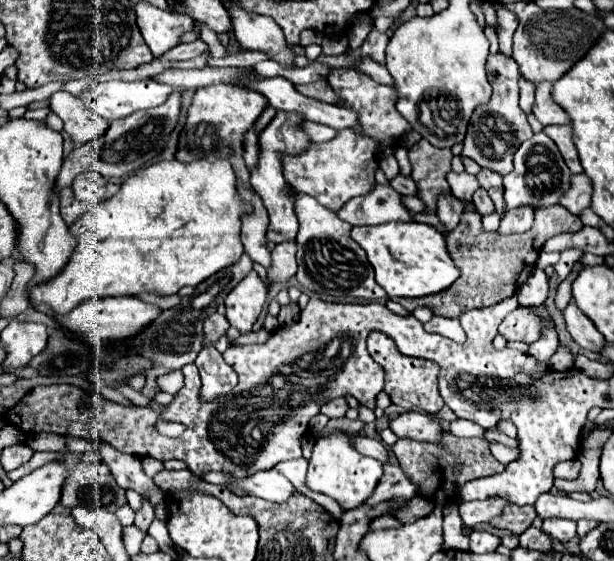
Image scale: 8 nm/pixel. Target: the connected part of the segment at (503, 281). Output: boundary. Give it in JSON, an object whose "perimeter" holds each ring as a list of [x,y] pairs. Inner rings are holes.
{"perimeter":[[[553,205],[545,209],[535,211],[535,223],[529,231],[521,235],[499,235],[499,233],[485,233],[482,230],[481,215],[477,212],[463,212],[461,223],[455,231],[445,235],[447,251],[455,263],[455,267],[461,271],[457,283],[453,287],[447,287],[445,291],[439,291],[437,295],[421,297],[421,299],[399,299],[399,303],[413,311],[417,307],[431,307],[435,315],[455,319],[463,311],[473,307],[487,307],[501,303],[503,299],[515,295],[515,291],[521,289],[525,279],[533,273],[533,267],[539,259],[539,253],[543,249],[543,243],[551,239],[553,235],[567,233],[567,231],[579,231],[583,227],[581,219],[573,213],[569,213],[563,205]]]}

